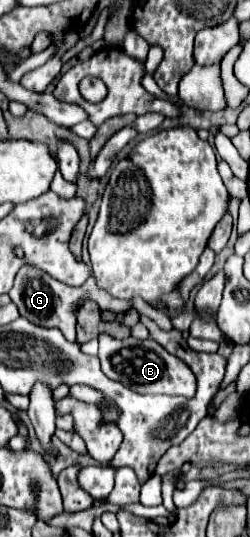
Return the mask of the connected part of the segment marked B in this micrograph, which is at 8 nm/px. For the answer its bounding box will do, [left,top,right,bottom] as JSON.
[99,335,195,399]

